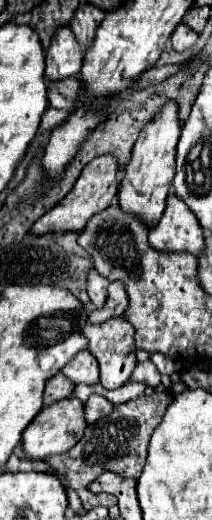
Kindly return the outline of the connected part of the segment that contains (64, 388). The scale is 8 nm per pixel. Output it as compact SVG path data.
M59 373L57 377L49 379L47 393L43 397L43 403L45 405L51 405L51 403L57 403L61 399L69 399L73 395L73 389L75 389L75 383L69 381L63 373Z

